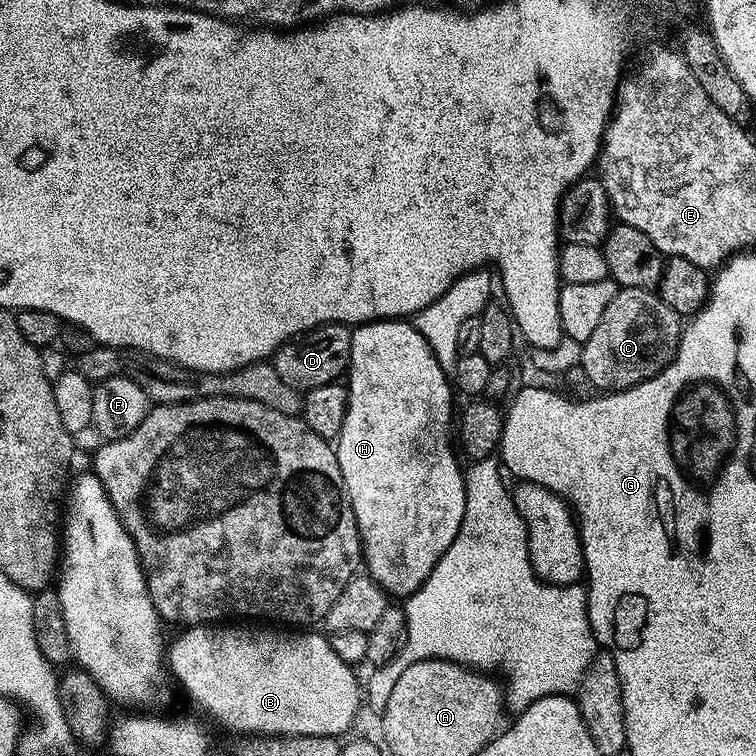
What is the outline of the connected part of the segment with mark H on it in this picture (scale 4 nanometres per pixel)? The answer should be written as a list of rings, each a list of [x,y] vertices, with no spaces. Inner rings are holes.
[[[393,318],[390,320],[370,320],[366,324],[357,324],[352,328],[352,345],[350,346],[350,358],[348,359],[348,370],[346,373],[346,387],[348,389],[348,405],[346,414],[342,418],[340,434],[334,441],[338,466],[344,483],[344,494],[352,503],[352,513],[356,519],[356,525],[360,531],[360,542],[362,545],[362,564],[367,575],[372,581],[387,592],[389,597],[407,598],[417,592],[426,582],[426,578],[434,570],[434,566],[442,558],[444,551],[454,542],[458,530],[464,521],[466,510],[466,490],[464,488],[464,472],[456,461],[456,452],[452,449],[452,436],[448,431],[452,428],[452,396],[454,388],[450,383],[449,373],[434,358],[434,350],[418,334],[415,323],[404,318]]]

